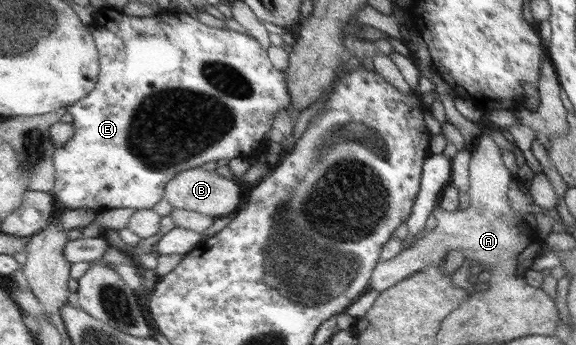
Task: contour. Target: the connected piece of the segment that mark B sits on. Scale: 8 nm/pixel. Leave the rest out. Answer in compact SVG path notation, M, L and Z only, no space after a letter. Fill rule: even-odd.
M201 166L181 171L165 186L164 194L173 208L195 211L213 218L233 214L237 210L236 205L241 202L240 189L234 178L225 179L214 170L205 170Z

